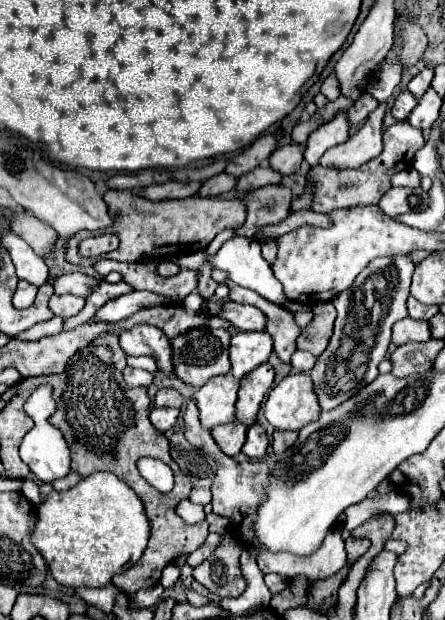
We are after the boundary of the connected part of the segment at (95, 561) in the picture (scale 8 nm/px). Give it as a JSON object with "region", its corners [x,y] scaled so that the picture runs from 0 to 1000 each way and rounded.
{"region":[[[204,763],[182,769],[173,782],[146,792],[115,792],[101,808],[83,818],[83,844],[70,860],[74,879],[83,879],[119,934],[160,950],[178,947],[236,947],[249,940],[258,924],[279,924],[294,916],[321,894],[335,869],[335,837],[326,831],[321,811],[308,795],[263,773],[254,763]]]}

